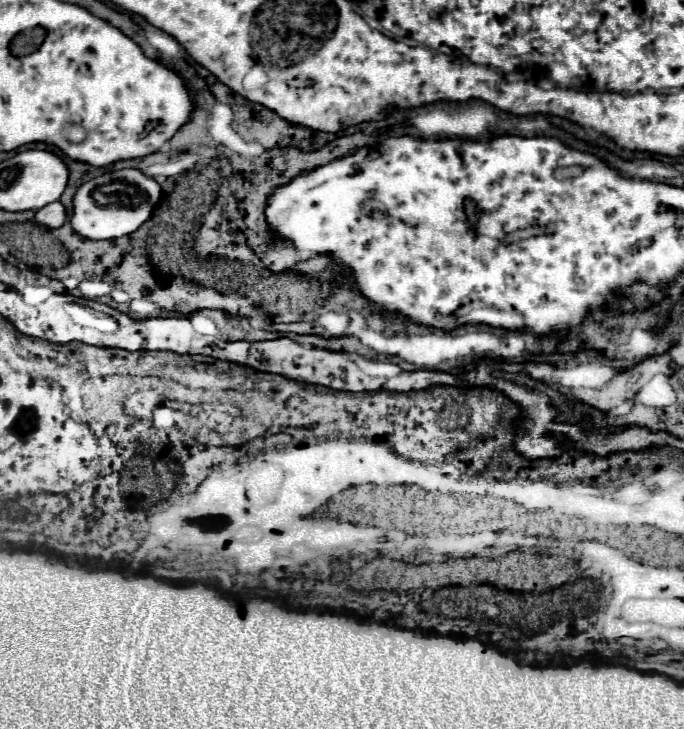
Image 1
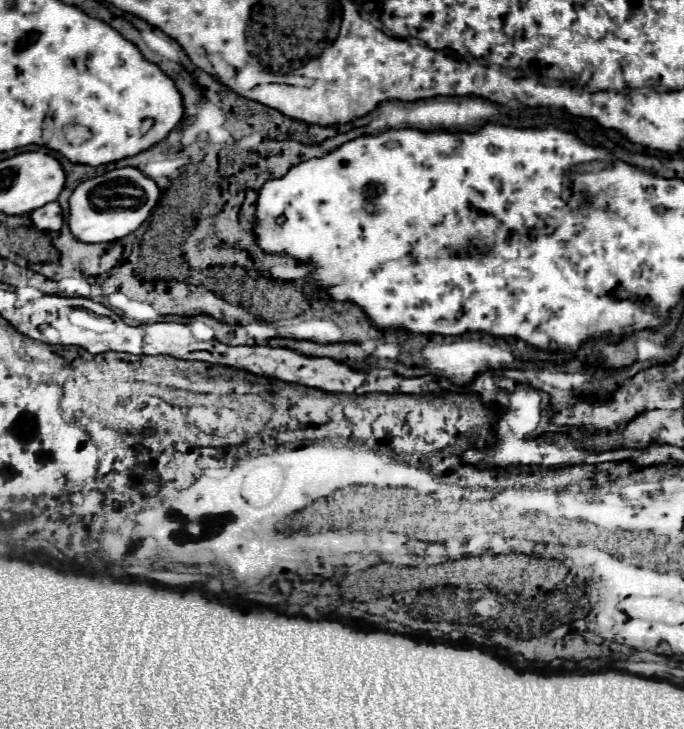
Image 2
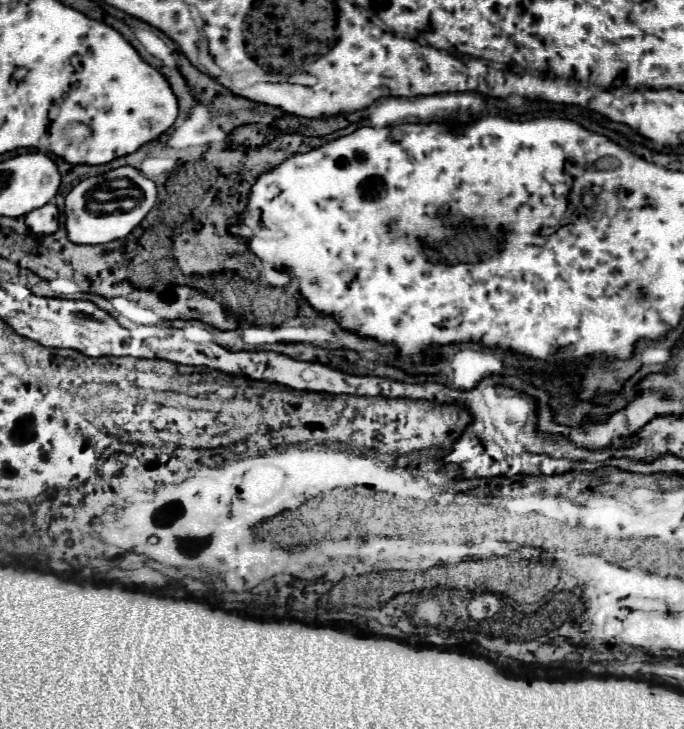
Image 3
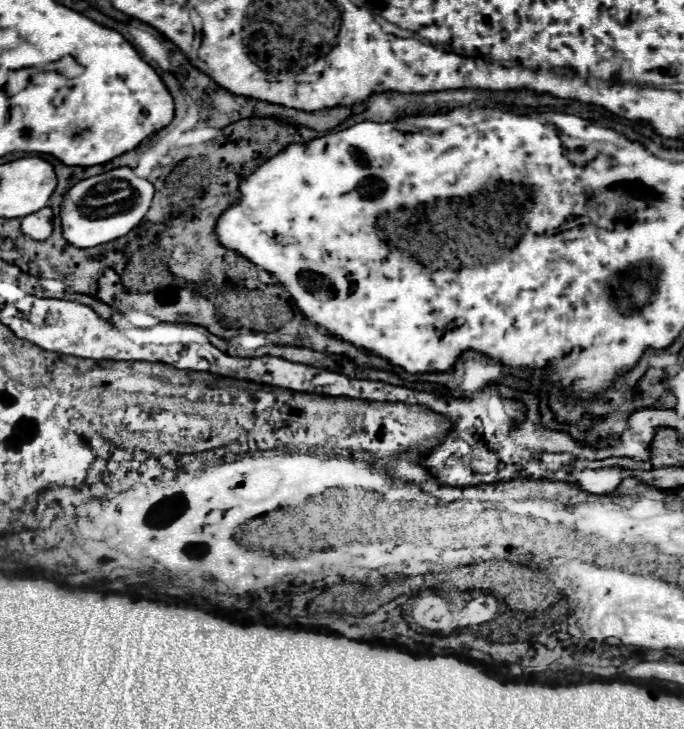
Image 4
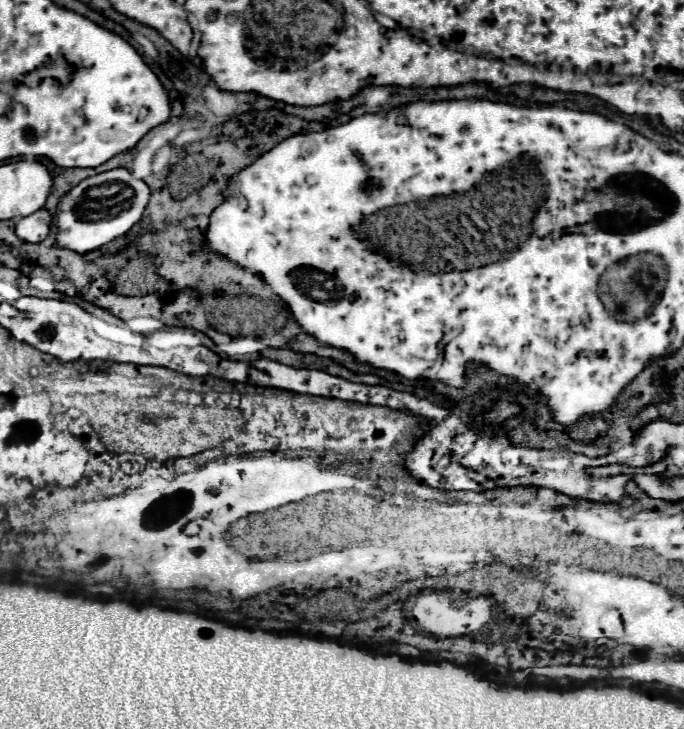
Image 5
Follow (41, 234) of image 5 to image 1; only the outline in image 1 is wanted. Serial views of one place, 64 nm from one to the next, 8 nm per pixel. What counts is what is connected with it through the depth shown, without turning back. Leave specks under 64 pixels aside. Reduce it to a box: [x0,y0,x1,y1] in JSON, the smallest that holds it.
[36,202,66,228]

